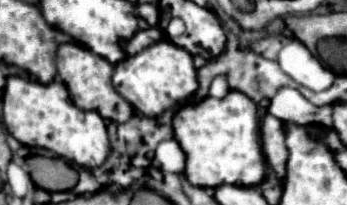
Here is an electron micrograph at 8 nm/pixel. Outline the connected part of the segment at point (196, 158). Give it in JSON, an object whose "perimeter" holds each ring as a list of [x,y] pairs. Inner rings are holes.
{"perimeter":[[[230,90],[222,100],[204,98],[194,106],[184,106],[174,116],[174,138],[186,154],[186,180],[200,188],[218,188],[220,184],[258,186],[266,176],[262,152],[260,120],[254,102],[242,92]]]}

